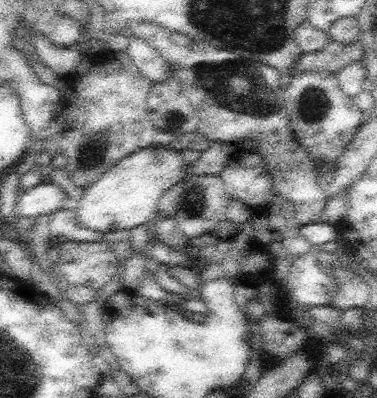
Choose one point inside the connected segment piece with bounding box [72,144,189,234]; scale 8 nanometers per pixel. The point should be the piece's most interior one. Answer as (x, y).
(126, 196)

